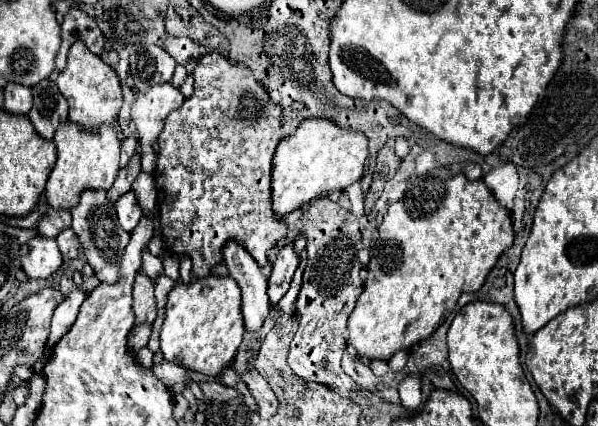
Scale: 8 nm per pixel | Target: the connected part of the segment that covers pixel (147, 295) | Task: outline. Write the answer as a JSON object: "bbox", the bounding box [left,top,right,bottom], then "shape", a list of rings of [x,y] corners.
{"bbox":[133,272,157,325],"shape":[[[141,272],[137,274],[133,286],[133,310],[135,310],[135,325],[155,322],[157,302],[153,296],[153,280]]]}

